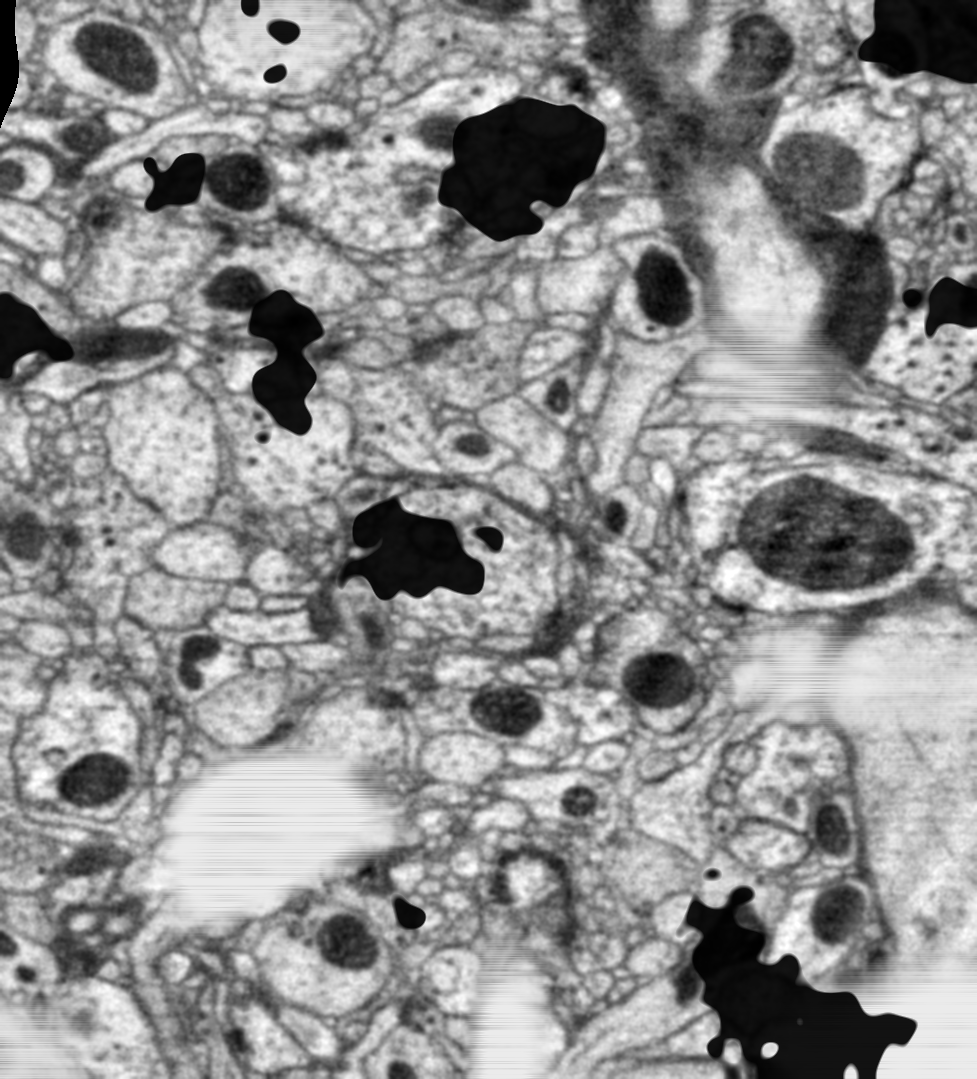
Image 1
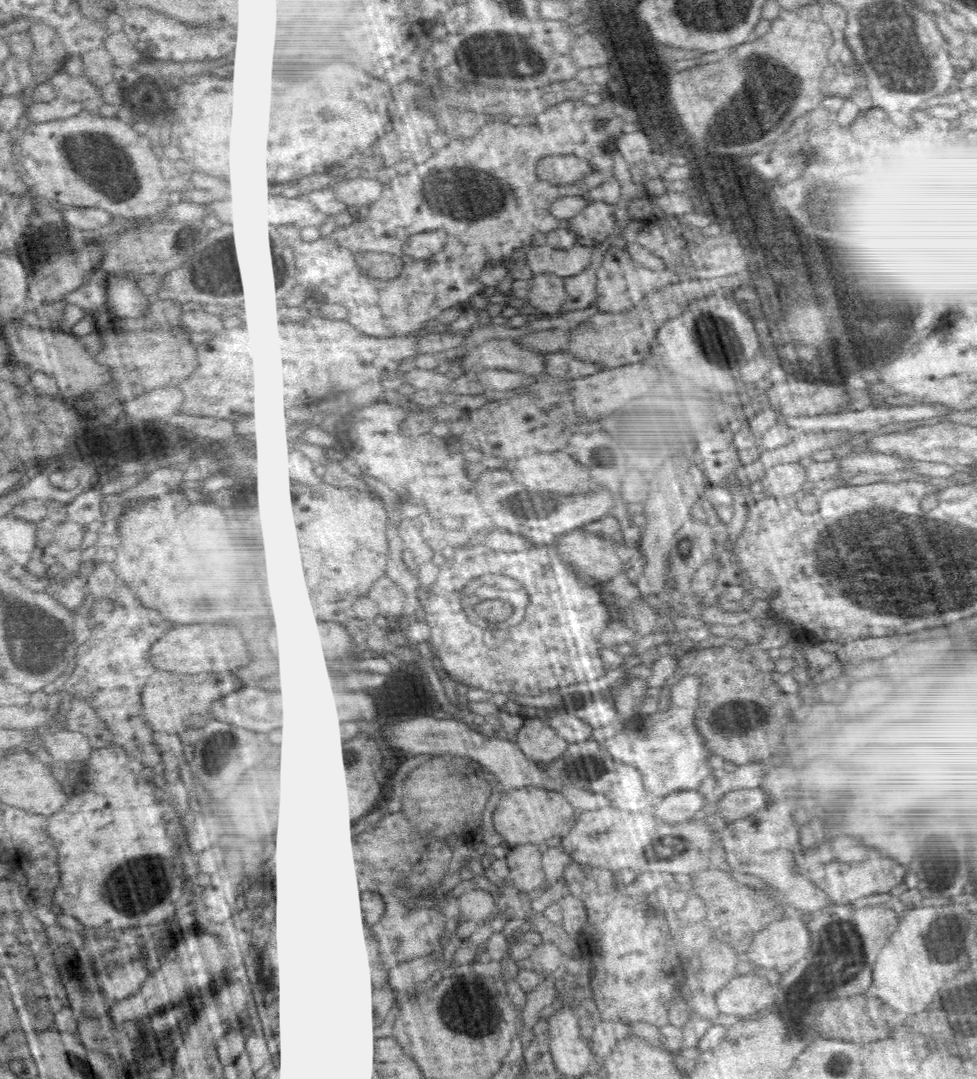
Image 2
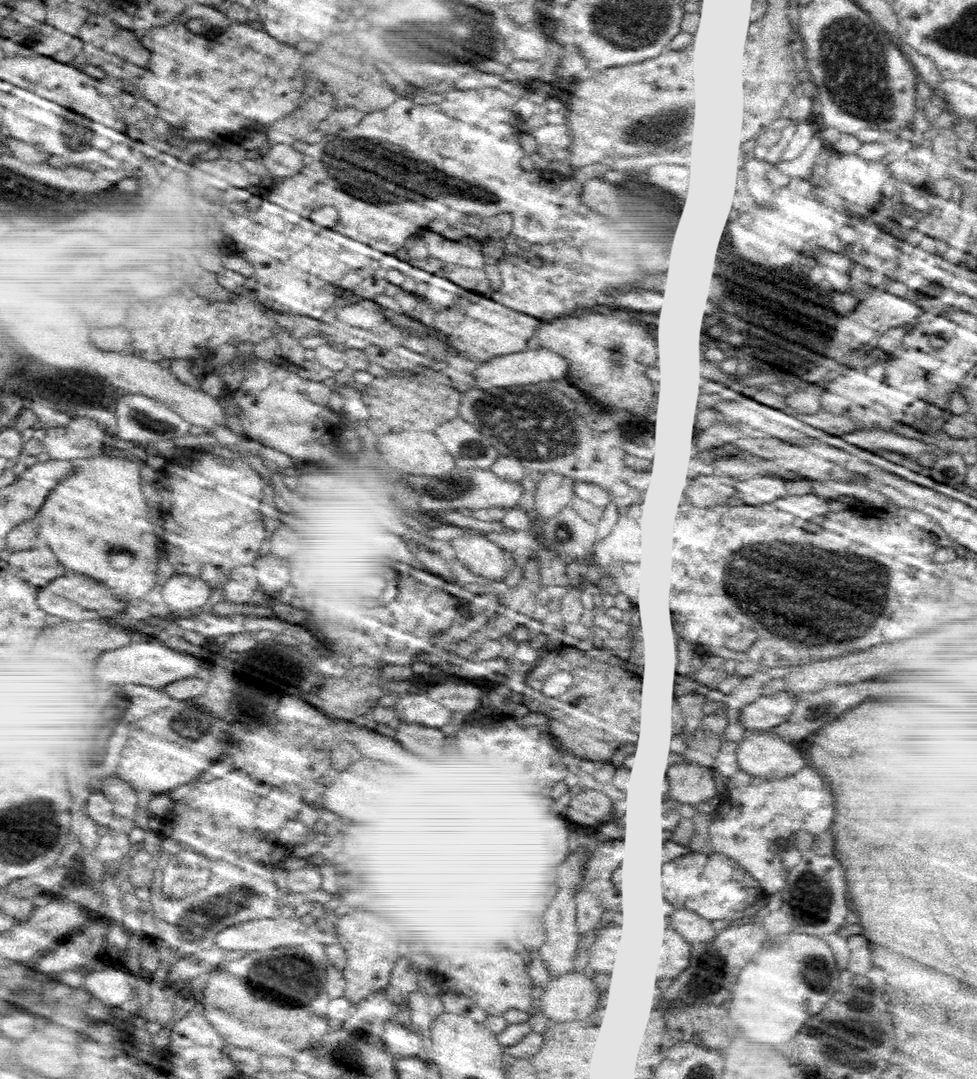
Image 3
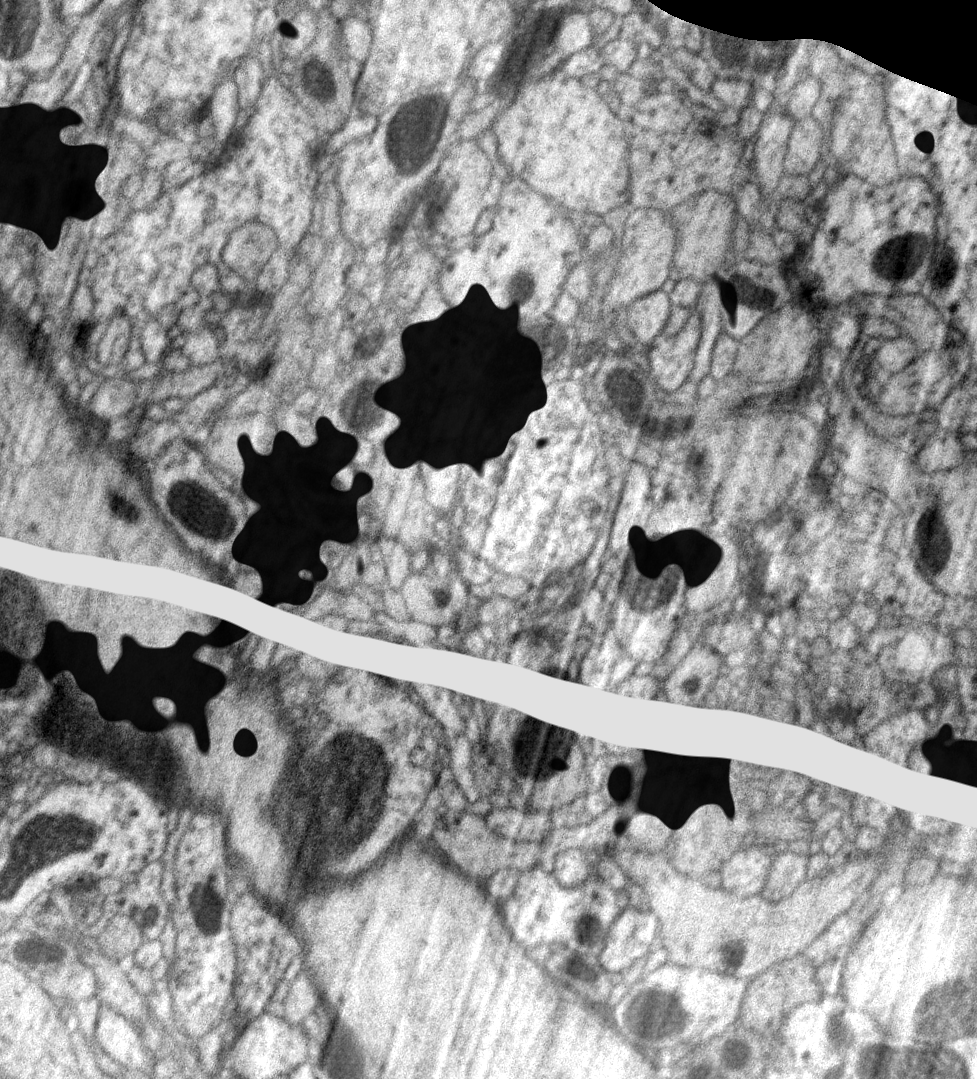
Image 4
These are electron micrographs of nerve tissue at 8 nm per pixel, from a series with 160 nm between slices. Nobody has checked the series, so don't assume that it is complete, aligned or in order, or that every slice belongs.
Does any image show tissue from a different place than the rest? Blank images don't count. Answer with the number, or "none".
none

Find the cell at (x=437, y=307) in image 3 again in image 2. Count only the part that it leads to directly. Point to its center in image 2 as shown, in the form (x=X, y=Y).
(x=547, y=293)

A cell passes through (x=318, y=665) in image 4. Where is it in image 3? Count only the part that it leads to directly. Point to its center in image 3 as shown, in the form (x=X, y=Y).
(x=704, y=492)

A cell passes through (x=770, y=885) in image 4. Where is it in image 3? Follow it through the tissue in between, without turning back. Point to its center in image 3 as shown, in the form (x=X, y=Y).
(x=572, y=998)

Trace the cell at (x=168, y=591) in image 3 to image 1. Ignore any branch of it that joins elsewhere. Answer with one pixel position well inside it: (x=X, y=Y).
(x=274, y=575)

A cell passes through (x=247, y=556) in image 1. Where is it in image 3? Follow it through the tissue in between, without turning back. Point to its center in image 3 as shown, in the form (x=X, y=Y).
(x=77, y=598)

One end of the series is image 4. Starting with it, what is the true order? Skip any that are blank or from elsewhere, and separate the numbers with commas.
4, 1, 2, 3

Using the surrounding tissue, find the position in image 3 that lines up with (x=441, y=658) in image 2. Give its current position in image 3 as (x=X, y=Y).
(x=312, y=630)

